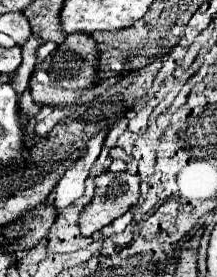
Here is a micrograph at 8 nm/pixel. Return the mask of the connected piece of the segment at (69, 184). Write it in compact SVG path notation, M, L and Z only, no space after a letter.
M107 128L105 132L97 132L97 136L93 136L93 140L89 140L89 146L85 150L85 154L63 174L63 178L57 182L53 194L55 194L55 208L61 212L63 208L67 208L69 204L73 204L85 190L85 178L93 166L93 162L99 158L105 136L107 136Z

